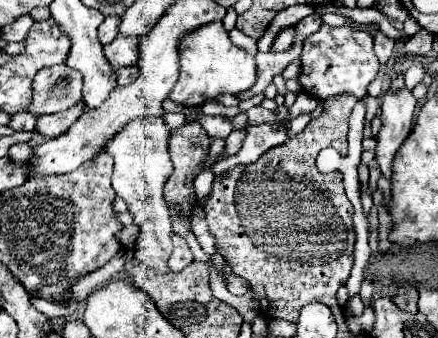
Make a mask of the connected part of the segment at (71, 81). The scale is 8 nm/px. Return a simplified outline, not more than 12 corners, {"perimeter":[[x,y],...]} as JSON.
{"perimeter":[[70,67],[34,77],[30,113],[66,111],[82,97],[82,77]]}

